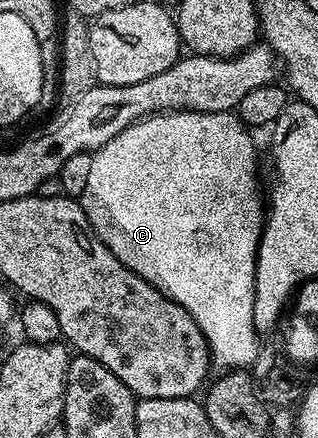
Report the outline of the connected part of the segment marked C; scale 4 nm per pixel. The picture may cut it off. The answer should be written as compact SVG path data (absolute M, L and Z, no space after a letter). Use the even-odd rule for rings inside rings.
M171 110L164 114L151 114L131 124L115 140L107 140L98 150L92 151L91 173L87 179L87 188L79 201L85 210L89 226L108 250L115 255L131 272L135 272L147 284L151 284L163 296L179 304L199 324L203 336L209 345L209 356L214 367L222 366L222 371L249 368L256 360L259 349L257 340L258 323L253 320L253 300L257 296L257 249L261 243L261 232L267 217L263 205L263 194L257 191L257 150L253 147L253 138L244 122L236 113L200 114L194 110Z

